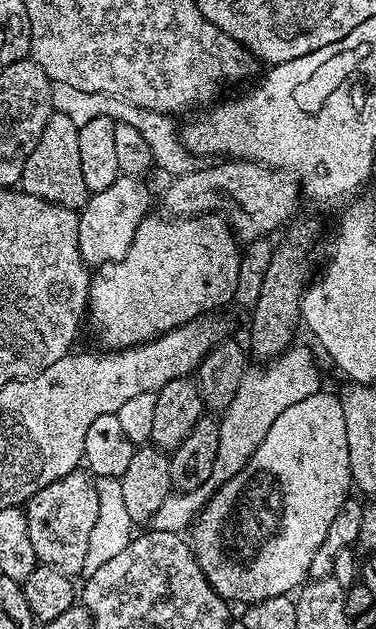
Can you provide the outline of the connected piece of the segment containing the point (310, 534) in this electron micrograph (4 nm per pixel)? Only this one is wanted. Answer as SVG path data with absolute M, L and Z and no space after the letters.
M319 392L308 396L308 400L300 400L300 404L292 404L292 408L284 408L284 412L280 412L280 416L276 416L276 420L272 420L272 428L268 428L268 436L264 436L264 440L260 440L260 448L256 448L256 452L252 452L248 464L244 464L244 468L240 468L240 472L236 472L236 476L232 476L230 480L219 486L216 492L211 493L205 499L202 509L198 511L188 530L188 541L190 549L194 551L194 559L206 573L206 578L212 584L215 592L230 604L235 604L234 602L249 604L297 591L307 581L311 558L316 552L316 548L320 548L320 544L324 542L324 536L328 536L328 527L332 525L332 519L335 518L338 509L345 504L351 490L352 483L348 468L348 431L344 428L342 399L337 393Z

